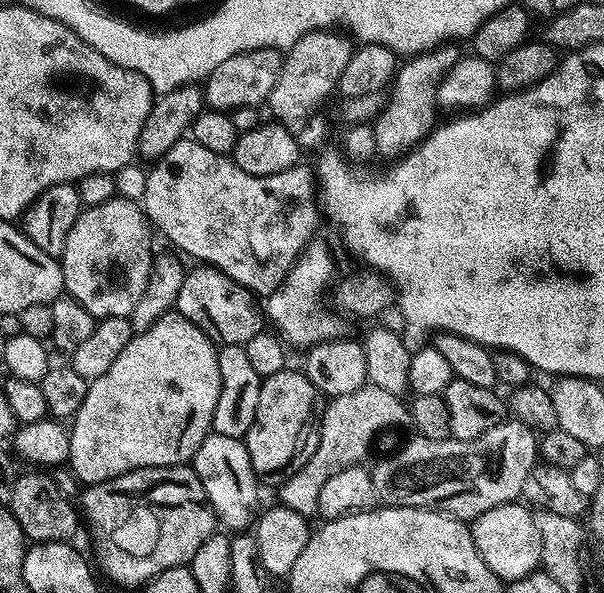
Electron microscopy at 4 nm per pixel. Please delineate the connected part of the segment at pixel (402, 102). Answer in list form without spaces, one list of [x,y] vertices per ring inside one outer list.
[[[446,43],[438,48],[430,49],[427,53],[420,53],[408,58],[409,61],[398,68],[392,82],[391,90],[393,94],[389,97],[389,106],[387,104],[377,113],[375,120],[372,122],[375,147],[377,148],[377,157],[395,157],[393,159],[404,158],[410,149],[417,148],[430,133],[433,132],[438,124],[439,106],[437,104],[437,87],[445,73],[455,65],[459,56],[458,46],[453,43]]]

